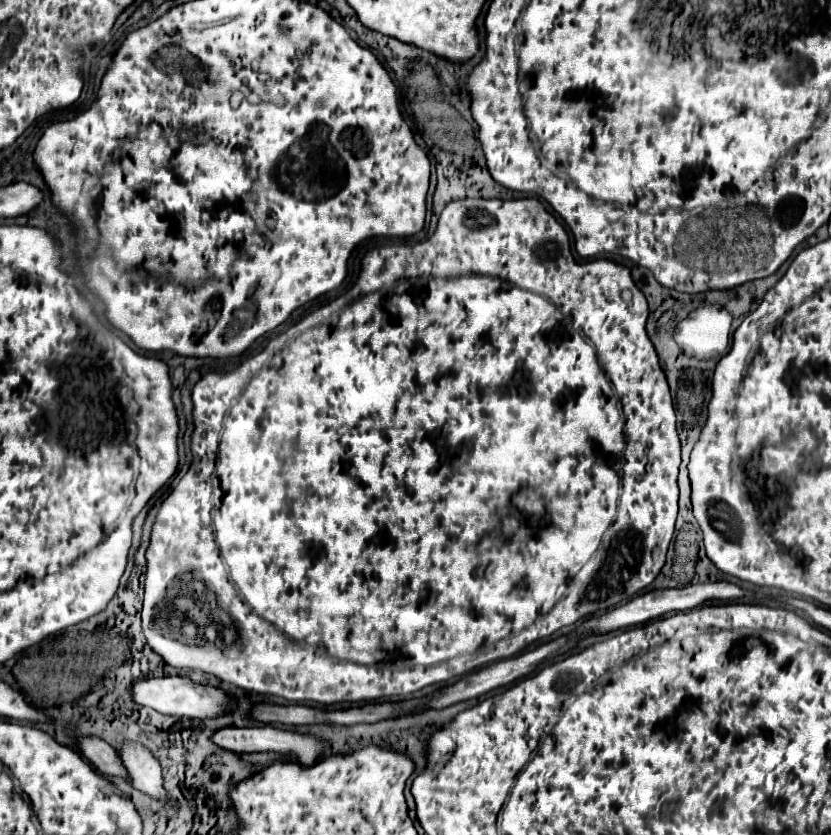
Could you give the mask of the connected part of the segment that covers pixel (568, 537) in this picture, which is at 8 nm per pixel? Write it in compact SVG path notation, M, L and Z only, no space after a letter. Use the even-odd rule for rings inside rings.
M460 199L460 201L452 201L452 203L448 203L448 205L446 205L446 209L444 209L444 211L442 211L442 215L440 215L440 221L438 221L438 227L436 227L436 233L434 233L434 235L432 235L432 237L430 237L430 239L428 239L428 241L424 241L424 242L421 242L421 243L418 243L418 244L415 244L415 245L408 245L408 244L388 244L388 245L383 245L383 246L380 246L380 247L377 247L377 248L374 248L374 249L372 249L372 251L370 251L370 253L368 253L368 255L366 255L366 257L364 257L364 259L362 259L362 267L364 267L364 269L362 269L362 271L366 271L366 273L364 273L364 275L362 275L362 277L370 277L370 291L368 291L368 293L366 293L366 295L360 295L360 292L359 292L359 296L360 296L360 297L359 297L359 298L353 298L353 292L352 292L352 287L351 287L351 289L350 289L350 290L349 290L349 291L348 291L348 292L347 292L347 293L346 293L346 294L344 294L344 295L342 295L342 296L340 296L340 297L338 297L338 298L337 298L337 299L335 299L335 300L334 300L334 301L333 301L333 302L332 302L332 303L331 303L331 304L328 304L328 305L327 305L327 304L325 304L325 305L322 305L322 307L321 307L321 306L320 306L320 307L318 307L318 308L317 308L317 309L316 309L316 310L314 310L314 312L313 312L313 311L312 311L312 312L311 312L311 313L310 313L310 314L309 314L309 315L308 315L308 316L306 316L306 317L305 317L305 318L304 318L304 319L303 319L303 320L302 320L302 321L300 321L300 322L299 322L299 323L298 323L298 324L296 324L296 325L294 325L294 326L292 326L292 327L291 327L291 328L290 328L290 329L289 329L289 330L288 330L288 333L286 333L286 332L285 332L285 333L283 333L283 334L280 334L280 335L279 335L279 336L277 336L277 337L274 337L274 338L272 338L272 339L271 339L271 340L270 340L270 342L269 342L269 343L268 343L268 346L267 346L267 347L266 347L266 349L264 349L264 351L262 351L262 353L259 353L259 354L257 354L257 355L255 355L255 356L251 356L251 357L249 357L249 358L247 358L247 359L245 359L245 360L244 360L244 361L243 361L243 362L242 362L242 363L241 363L241 364L240 364L240 365L238 365L238 367L236 367L236 368L235 368L235 369L234 369L234 370L232 370L232 371L229 371L229 372L209 372L209 373L208 373L208 375L204 375L204 377L202 377L202 379L200 379L200 381L198 381L198 383L196 383L196 387L194 387L194 391L192 391L192 403L194 403L194 409L192 409L192 421L194 421L194 433L192 433L192 439L190 439L190 451L192 451L192 463L190 463L190 467L188 467L188 473L186 473L186 475L184 475L184 477L182 477L182 479L180 479L180 481L178 481L178 485L176 485L176 487L174 487L174 489L172 489L172 493L170 493L170 495L168 495L168 497L166 497L166 501L162 501L162 505L160 505L160 511L158 511L158 515L156 515L156 521L154 521L154 525L152 525L152 533L150 533L150 545L148 545L148 551L146 551L146 565L148 565L148 571L146 571L146 589L144 589L144 598L143 598L143 607L142 607L142 630L143 630L143 632L144 632L144 635L146 635L146 641L148 641L148 645L150 645L150 647L152 647L152 651L154 651L154 653L158 653L158 655L160 655L160 657L162 657L162 659L164 659L164 661L166 661L166 663L168 663L168 665L172 665L172 667L178 667L178 669L184 669L184 667L188 667L188 669L200 669L200 671L206 671L206 673L210 673L210 675L216 675L216 677L218 677L218 679L222 679L222 681L226 681L226 683L232 683L232 685L236 685L236 687L242 687L242 689L246 689L246 691L254 691L254 693L266 693L266 695L276 695L276 697L282 697L282 699L286 699L286 701L316 701L316 703L324 703L324 705L332 705L332 703L342 703L342 701L376 701L376 699L386 699L386 697L406 697L406 696L407 696L407 697L408 697L408 696L410 696L410 695L411 695L411 694L413 694L413 693L414 693L414 691L420 691L420 689L424 689L424 687L428 687L428 685L434 685L434 683L446 683L446 681L450 681L450 679L456 679L456 677L460 677L460 675L466 675L466 673L470 673L470 671L476 671L476 669L480 669L480 667L484 667L484 665L488 665L488 663L494 663L494 661L496 661L496 659L508 659L508 657L512 657L512 655L516 655L516 653L520 653L520 651L522 651L522 649L526 649L526 647L528 647L528 645L532 645L532 643L534 643L534 641L538 641L538 639L544 639L544 637L550 637L550 635L552 635L552 633L554 633L554 631L558 631L558 629L562 629L562 627L568 627L568 625L574 625L574 623L578 623L578 621L580 621L580 619L586 619L586 617L588 617L588 615L594 615L594 613L602 613L602 611L610 611L610 609L614 609L614 607L618 607L618 605L622 605L622 603L624 603L624 601L628 601L628 599L632 599L632 597L634 597L634 595L636 595L636 593L638 593L638 591L642 591L642 589L644 589L644 587L648 587L648 585L650 585L650 583L652 583L652 581L654 581L654 579L656 579L656 575L658 575L658 573L660 573L660 569L662 569L662 567L664 567L664 563L666 563L666 551L668 551L668 545L670 545L670 541L672 541L672 535L674 535L674 523L676 523L676 513L678 513L678 483L676 483L676 477L678 477L678 465L680 465L680 439L678 439L678 433L676 433L676 415L674 415L674 407L672 407L672 395L670 395L670 389L668 389L668 383L666 383L666 375L664 375L664 371L662 371L662 369L660 369L660 365L658 365L658 357L656 357L656 351L654 351L654 345L652 345L652 343L650 343L650 339L648 339L648 335L646 335L646 329L644 329L644 327L646 327L646 319L648 319L648 303L646 303L646 297L644 297L644 295L642 295L642 293L640 293L640 289L636 289L636 285L634 285L634 281L632 281L632 277L630 277L630 269L628 269L628 267L624 267L624 265L618 265L618 263L614 263L614 261L610 261L610 259L594 259L594 263L584 263L584 265L580 265L580 263L578 263L578 261L576 261L576 259L574 259L574 257L572 257L572 251L570 251L570 241L568 241L568 235L566 235L566 231L564 231L564 227L562 227L562 225L560 225L560 223L558 223L558 221L556 221L556 219L554 219L554 217L552 217L552 215L550 215L550 213L548 213L548 211L546 211L546 209L544 209L544 205L542 205L542 203L540 203L540 201L538 201L538 199L510 199L510 201L502 201L502 199ZM184 577L190 577L190 579L194 579L194 581L202 581L202 583L204 583L204 585L210 585L210 591L212 591L212 593L214 593L214 597L216 597L216 605L218 605L218 607L220 607L220 611L222 611L222 615L220 615L220 617L218 617L218 619L214 619L214 627L216 627L216 629L218 629L218 631L216 631L216 633L218 633L218 637L220 637L220 639L218 639L218 641L180 641L180 637L178 637L178 635L176 635L176 631L174 631L174 623L166 623L166 619L164 619L164 617L162 617L162 615L158 615L158 607L160 607L160 605L162 605L162 601L164 601L164 597L166 597L166 595L164 595L164 593L166 593L166 591L168 591L168 587L170 587L170 585L172 585L172 581L176 581L176 579L184 579Z

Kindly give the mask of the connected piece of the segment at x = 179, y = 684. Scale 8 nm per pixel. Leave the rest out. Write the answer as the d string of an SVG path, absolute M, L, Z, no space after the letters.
M160 677L160 679L136 679L130 685L132 701L138 705L146 705L150 709L156 709L164 715L178 715L178 717L190 717L190 719L206 719L216 717L218 713L226 711L228 697L222 689L208 687L194 683L188 677Z

